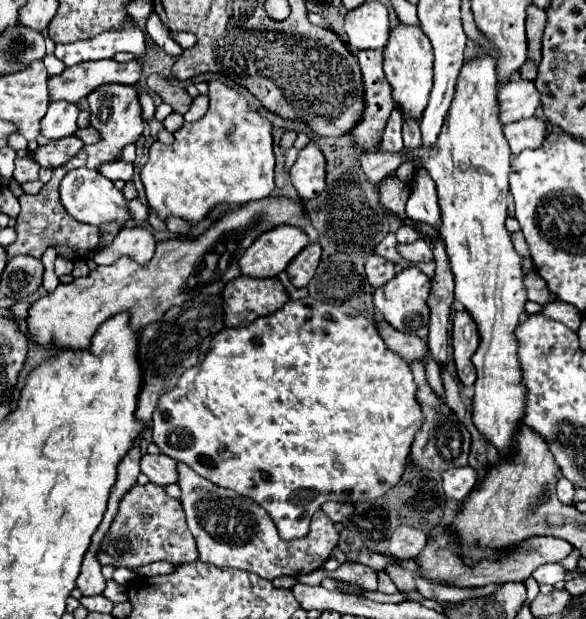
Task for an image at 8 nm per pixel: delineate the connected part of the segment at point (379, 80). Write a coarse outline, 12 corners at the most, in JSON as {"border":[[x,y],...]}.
{"border":[[382,50],[358,52],[366,116],[352,142],[374,150],[394,108]]}

